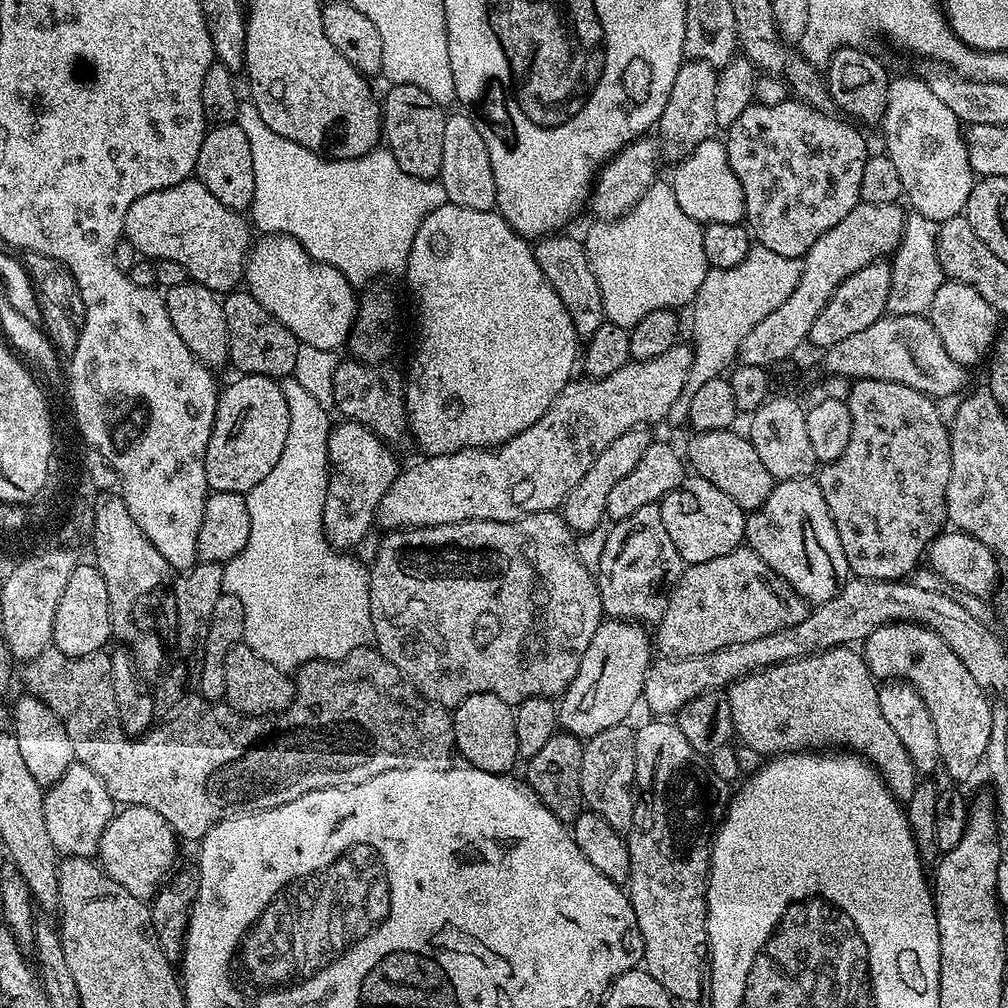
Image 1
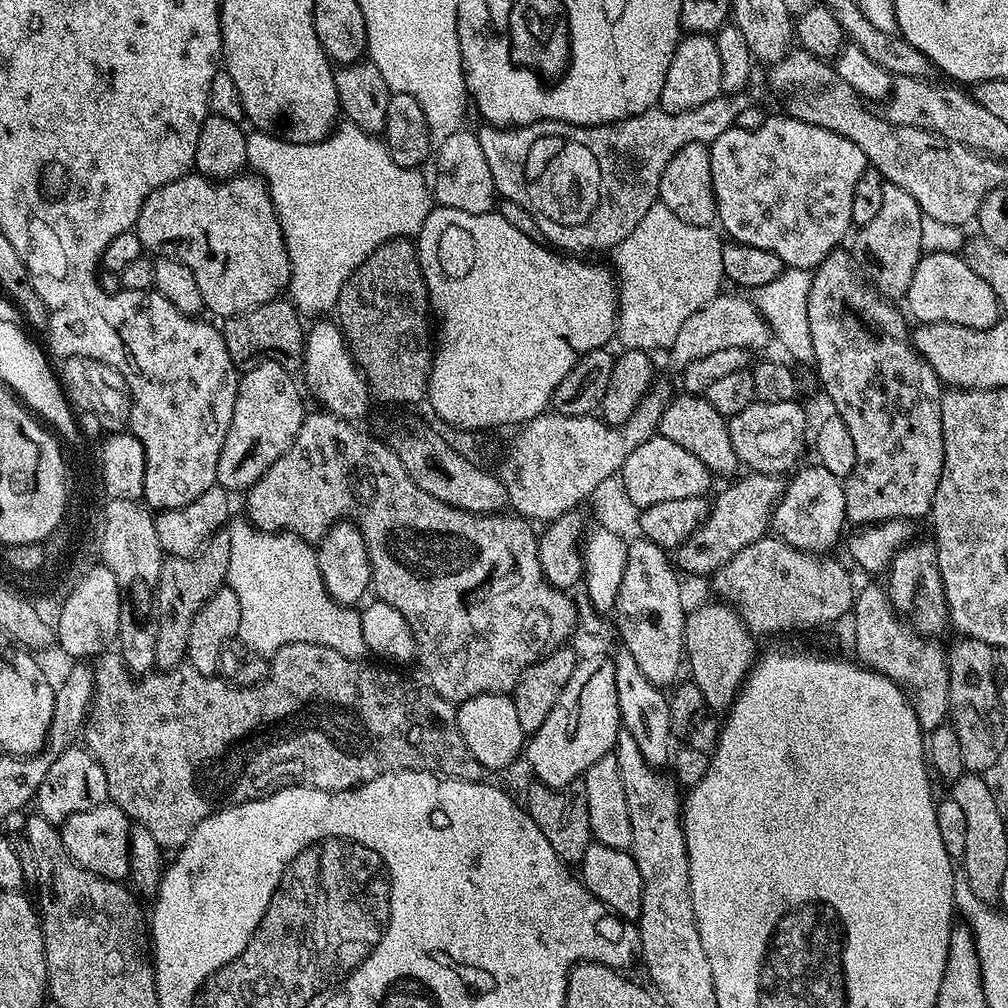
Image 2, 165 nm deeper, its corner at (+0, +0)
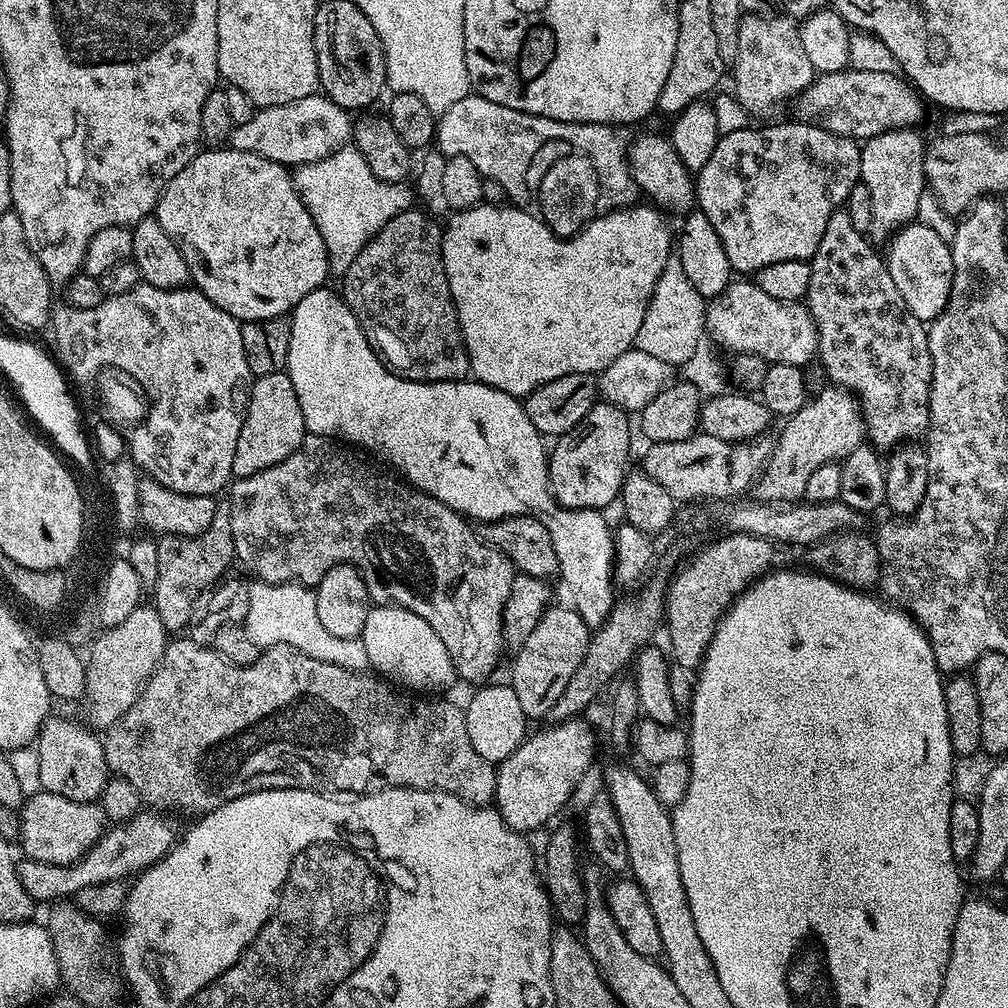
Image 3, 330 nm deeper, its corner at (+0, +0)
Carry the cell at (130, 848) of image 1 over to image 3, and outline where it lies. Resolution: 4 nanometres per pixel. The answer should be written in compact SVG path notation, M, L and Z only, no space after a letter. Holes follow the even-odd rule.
M43 790L29 795L19 809L19 846L24 847L23 855L29 860L51 864L72 864L81 860L93 848L106 831L104 811L99 803L83 804L70 802L62 794L50 794Z

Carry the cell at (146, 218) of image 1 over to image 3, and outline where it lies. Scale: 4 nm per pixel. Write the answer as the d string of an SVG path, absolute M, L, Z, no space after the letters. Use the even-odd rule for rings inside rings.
M212 146L207 150L197 152L192 161L168 183L166 190L160 195L160 201L156 204L154 218L160 223L162 230L166 230L166 234L170 234L170 238L176 243L178 250L182 250L182 258L186 258L186 266L192 275L191 283L199 288L203 296L210 298L210 302L214 302L241 322L287 317L292 309L298 306L298 302L302 302L302 298L306 298L306 294L325 287L327 280L324 279L330 276L326 242L322 242L322 234L318 234L318 226L314 226L314 218L310 218L310 214L296 190L293 173L285 165L274 162L270 158L262 158L256 152L238 150L231 146Z

